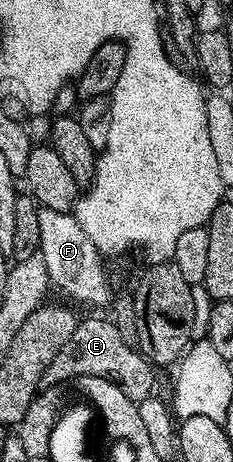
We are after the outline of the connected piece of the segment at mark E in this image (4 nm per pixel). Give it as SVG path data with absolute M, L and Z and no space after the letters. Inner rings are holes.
M85 318L78 321L75 332L71 332L71 340L63 344L63 348L47 364L45 382L65 382L83 376L103 376L111 380L132 402L142 402L154 397L153 373L155 367L132 341L125 339L125 334L113 322L105 318Z

